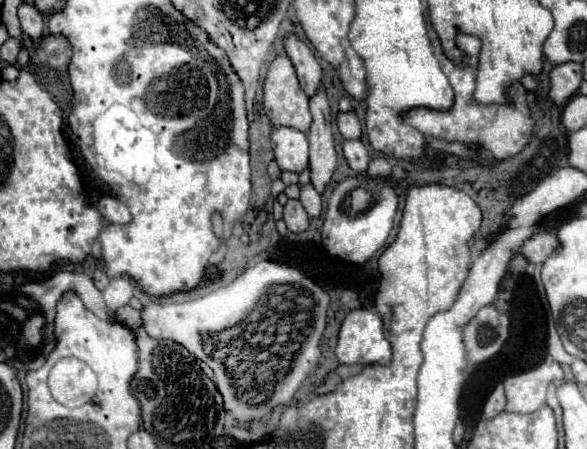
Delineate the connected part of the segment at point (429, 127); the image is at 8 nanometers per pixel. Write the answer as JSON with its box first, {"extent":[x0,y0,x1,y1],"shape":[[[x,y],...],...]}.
{"extent":[405,23,535,159],"shape":[[[427,23],[429,27],[429,39],[435,47],[435,55],[441,63],[443,73],[447,75],[453,91],[455,91],[455,103],[451,107],[451,111],[433,111],[433,109],[411,109],[405,115],[405,121],[415,127],[417,131],[421,131],[427,137],[437,137],[437,139],[445,139],[445,141],[461,141],[461,143],[477,143],[481,149],[489,151],[495,159],[507,159],[507,157],[515,157],[517,153],[521,153],[525,149],[525,145],[531,141],[533,137],[533,127],[535,121],[531,117],[531,109],[527,105],[527,93],[523,89],[521,83],[515,83],[509,89],[509,95],[513,99],[511,105],[477,105],[473,101],[473,89],[475,89],[475,59],[479,55],[481,49],[481,41],[473,35],[457,35],[457,45],[461,51],[465,51],[467,55],[467,67],[459,69],[455,67],[441,49],[441,43],[437,39],[437,33],[433,31],[433,27]]]}

